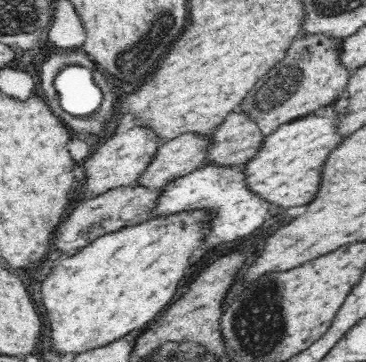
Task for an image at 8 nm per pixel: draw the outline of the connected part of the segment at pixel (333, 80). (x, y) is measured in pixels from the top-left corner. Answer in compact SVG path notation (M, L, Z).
M306 34L294 39L280 64L272 67L265 80L258 79L236 111L245 112L268 136L281 124L302 118L333 103L346 88L349 72L341 65L342 38L325 34Z

